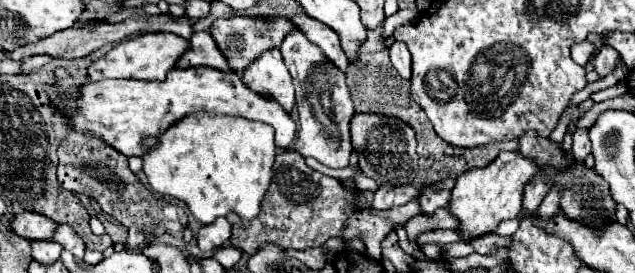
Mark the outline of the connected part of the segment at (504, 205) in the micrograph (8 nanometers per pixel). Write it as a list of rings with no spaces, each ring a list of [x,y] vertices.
[[[499,152],[499,156],[485,168],[471,168],[463,172],[457,178],[449,204],[451,214],[455,214],[461,222],[457,232],[461,232],[465,240],[469,240],[495,232],[501,220],[517,218],[517,214],[521,212],[523,190],[531,182],[531,178],[539,174],[539,170],[541,166],[537,164],[537,160],[525,158],[521,152]]]

